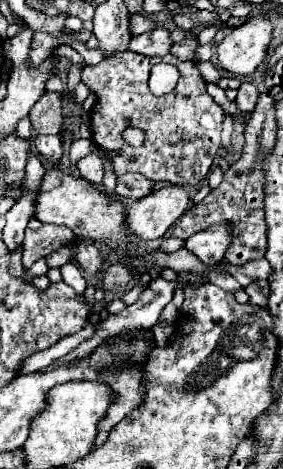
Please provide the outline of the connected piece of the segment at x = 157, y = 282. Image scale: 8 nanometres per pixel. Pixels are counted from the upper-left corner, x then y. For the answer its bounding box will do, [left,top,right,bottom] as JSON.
[58,277,178,363]

